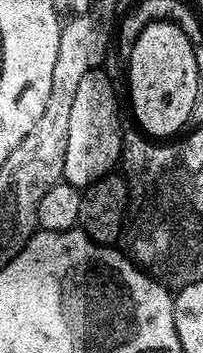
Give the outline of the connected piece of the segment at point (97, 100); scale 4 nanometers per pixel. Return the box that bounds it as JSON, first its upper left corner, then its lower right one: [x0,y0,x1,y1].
[63,69,122,189]

